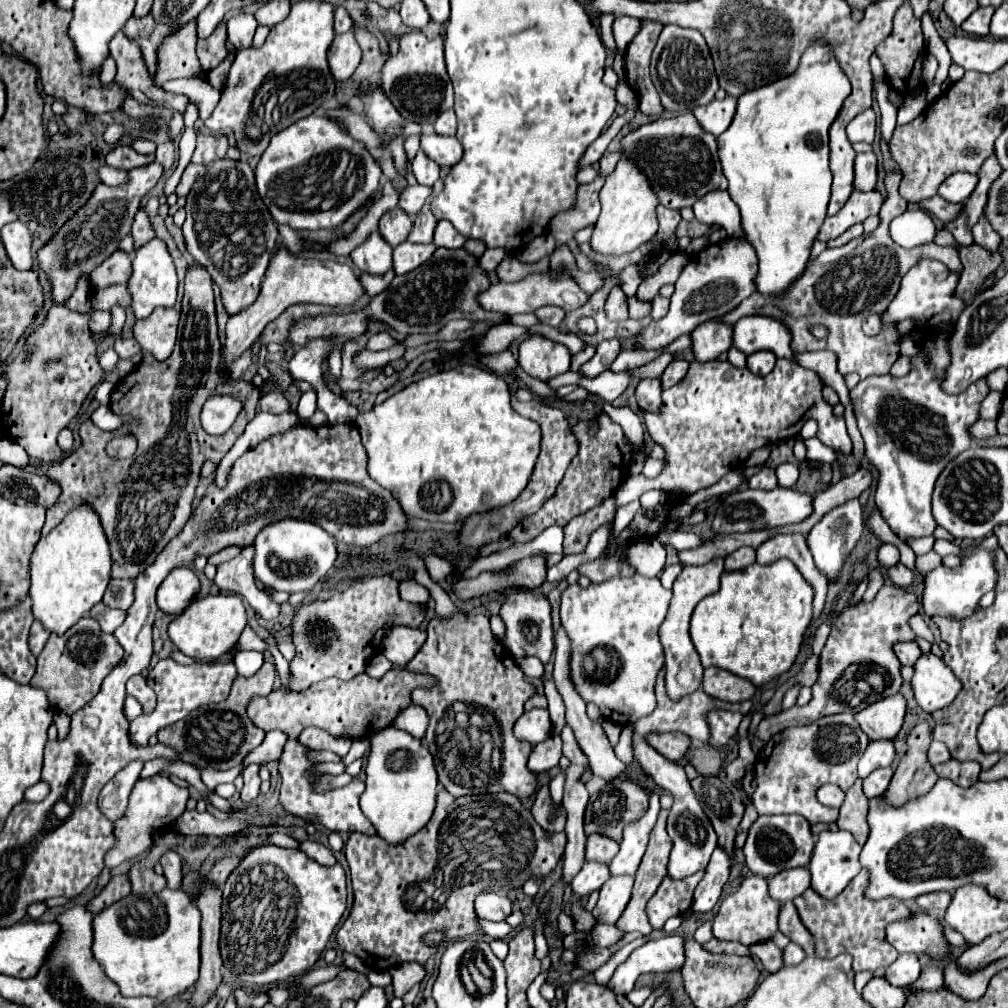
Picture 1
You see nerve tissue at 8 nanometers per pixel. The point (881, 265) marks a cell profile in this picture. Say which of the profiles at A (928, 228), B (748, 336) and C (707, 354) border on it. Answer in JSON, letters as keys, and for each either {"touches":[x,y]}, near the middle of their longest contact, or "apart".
{"A":{"touches":[896,242]},"B":{"touches":[774,319]},"C":{"touches":[722,323]}}

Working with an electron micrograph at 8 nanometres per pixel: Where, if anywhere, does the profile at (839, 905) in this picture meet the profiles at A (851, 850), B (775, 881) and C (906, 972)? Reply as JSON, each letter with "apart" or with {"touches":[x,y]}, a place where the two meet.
{"A":{"touches":[838,894]},"B":{"touches":[800,894]},"C":{"touches":[893,961]}}

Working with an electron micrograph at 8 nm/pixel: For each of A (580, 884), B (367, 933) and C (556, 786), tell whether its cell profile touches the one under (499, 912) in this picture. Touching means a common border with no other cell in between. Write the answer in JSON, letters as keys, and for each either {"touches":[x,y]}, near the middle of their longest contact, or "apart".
{"A":"apart","B":{"touches":[484,893]},"C":"apart"}

